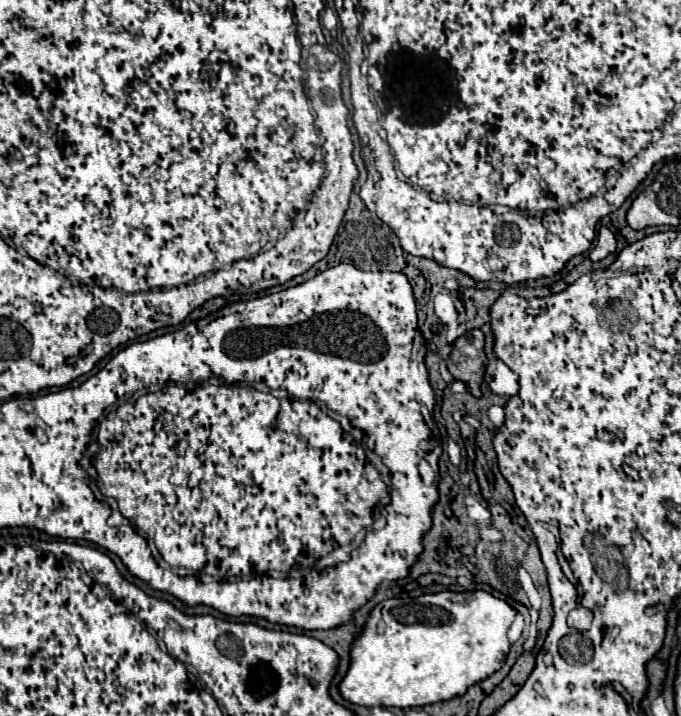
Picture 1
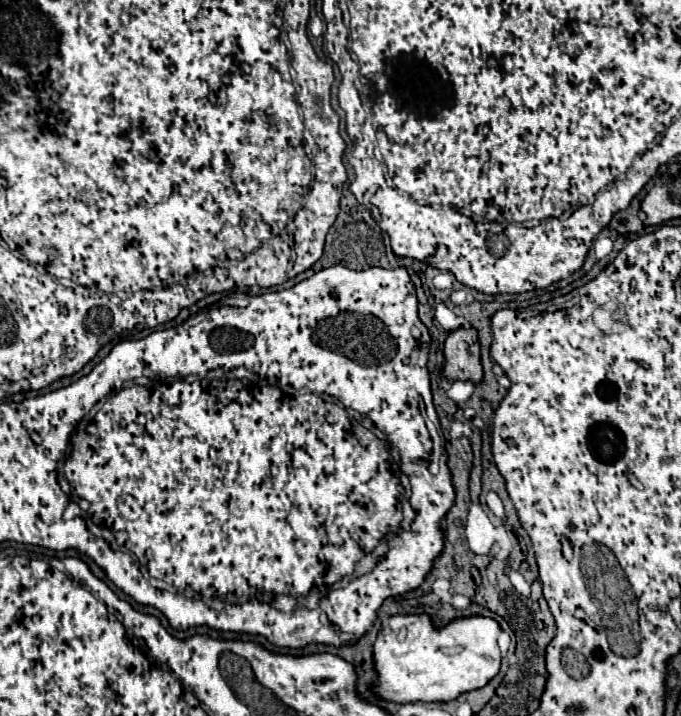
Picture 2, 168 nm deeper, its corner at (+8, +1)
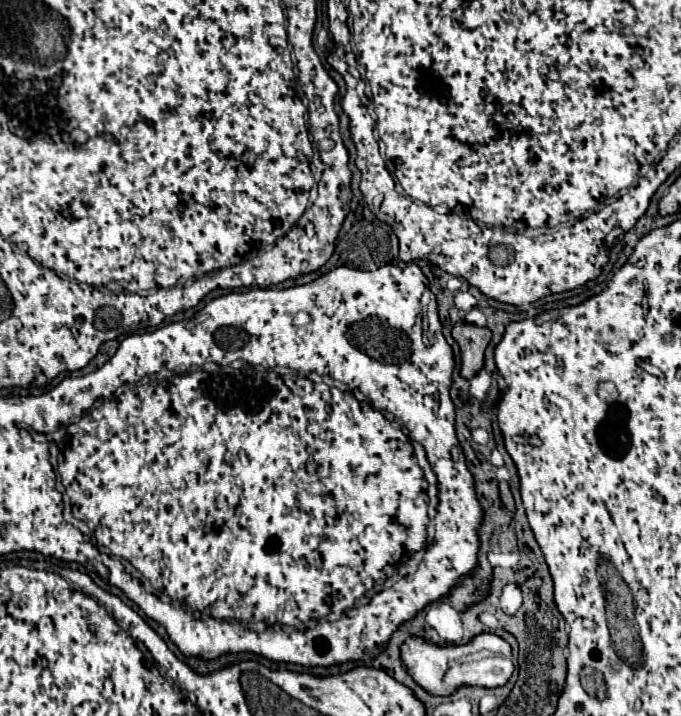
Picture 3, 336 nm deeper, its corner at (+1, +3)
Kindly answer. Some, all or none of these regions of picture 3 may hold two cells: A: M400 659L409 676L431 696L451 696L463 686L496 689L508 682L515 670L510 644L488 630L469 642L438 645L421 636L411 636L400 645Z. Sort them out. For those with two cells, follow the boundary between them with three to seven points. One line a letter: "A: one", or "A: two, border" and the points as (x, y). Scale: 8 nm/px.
A: one

